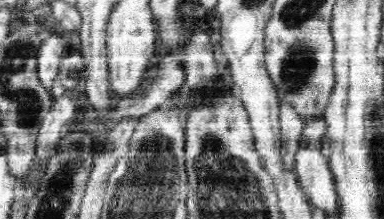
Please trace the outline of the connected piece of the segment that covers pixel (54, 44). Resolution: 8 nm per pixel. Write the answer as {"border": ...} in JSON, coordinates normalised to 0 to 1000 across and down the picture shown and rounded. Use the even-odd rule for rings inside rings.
{"border":[[[141,151],[128,178],[104,187],[96,251],[91,251],[96,274],[96,342],[104,374],[125,411],[133,411],[135,388],[146,374],[148,324],[169,219],[172,196],[154,151]]]}

